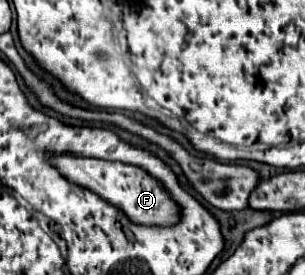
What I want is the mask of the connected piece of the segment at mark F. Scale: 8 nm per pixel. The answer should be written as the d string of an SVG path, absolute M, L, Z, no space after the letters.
M48 154L48 162L72 184L80 184L82 188L96 192L104 202L112 204L124 216L138 226L176 226L180 222L180 204L172 202L172 196L164 188L164 184L154 178L150 172L140 170L140 166L110 162L98 158L82 158L76 154Z

